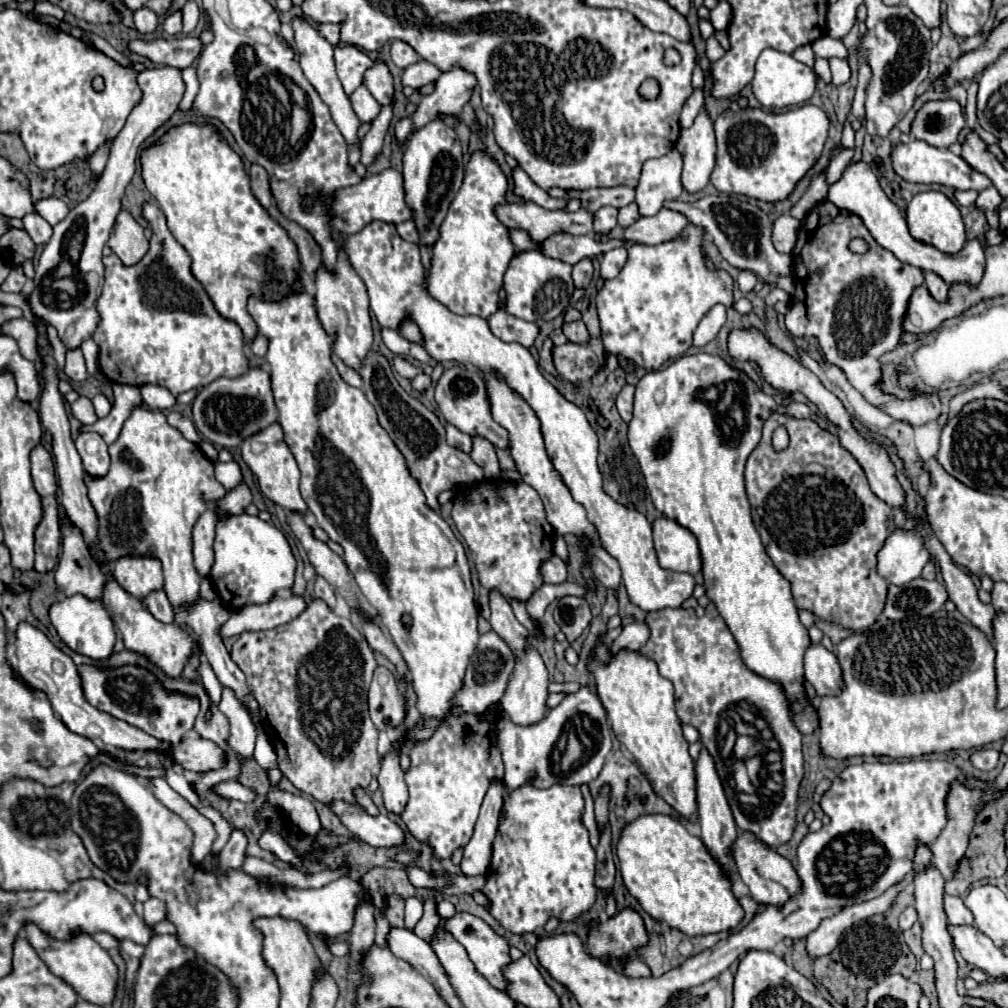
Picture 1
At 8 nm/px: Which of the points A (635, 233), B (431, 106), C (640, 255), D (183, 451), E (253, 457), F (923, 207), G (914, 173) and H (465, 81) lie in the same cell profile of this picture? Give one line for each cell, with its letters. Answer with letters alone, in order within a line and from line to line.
A
B H
C
D
E
F
G

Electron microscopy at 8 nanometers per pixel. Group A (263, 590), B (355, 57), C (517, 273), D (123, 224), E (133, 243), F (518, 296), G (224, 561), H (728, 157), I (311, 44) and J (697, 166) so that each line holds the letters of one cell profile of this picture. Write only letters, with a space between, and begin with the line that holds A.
A G
B
C F
D E
H
I
J

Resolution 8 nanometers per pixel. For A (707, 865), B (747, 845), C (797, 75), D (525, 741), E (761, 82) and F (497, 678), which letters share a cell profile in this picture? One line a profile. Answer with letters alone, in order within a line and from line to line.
A
B
C E
D
F

